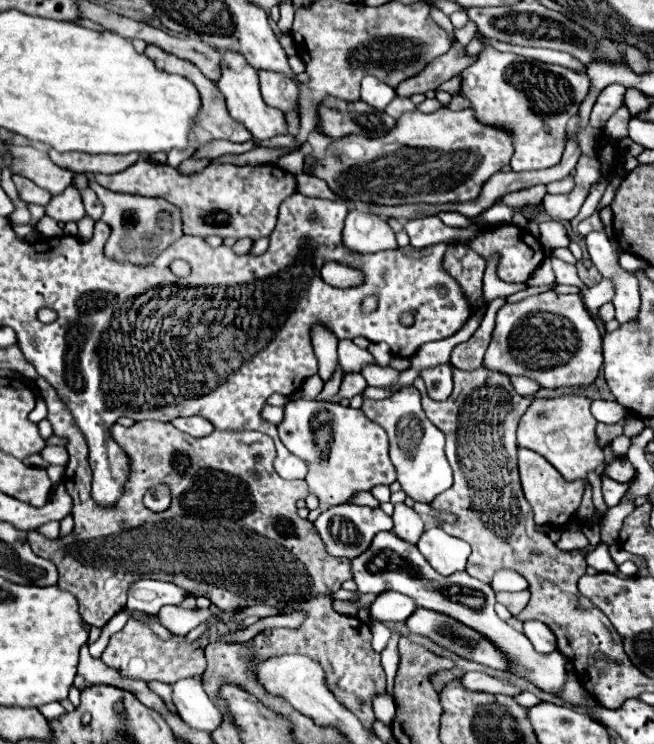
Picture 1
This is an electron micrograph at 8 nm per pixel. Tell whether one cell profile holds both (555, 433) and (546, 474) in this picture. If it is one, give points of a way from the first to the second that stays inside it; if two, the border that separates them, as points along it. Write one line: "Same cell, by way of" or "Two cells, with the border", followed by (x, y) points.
Two cells, with the border (517, 446), (537, 451), (540, 455), (543, 455), (549, 462), (553, 463), (553, 466), (564, 476), (564, 479), (568, 481), (582, 479), (585, 482)

